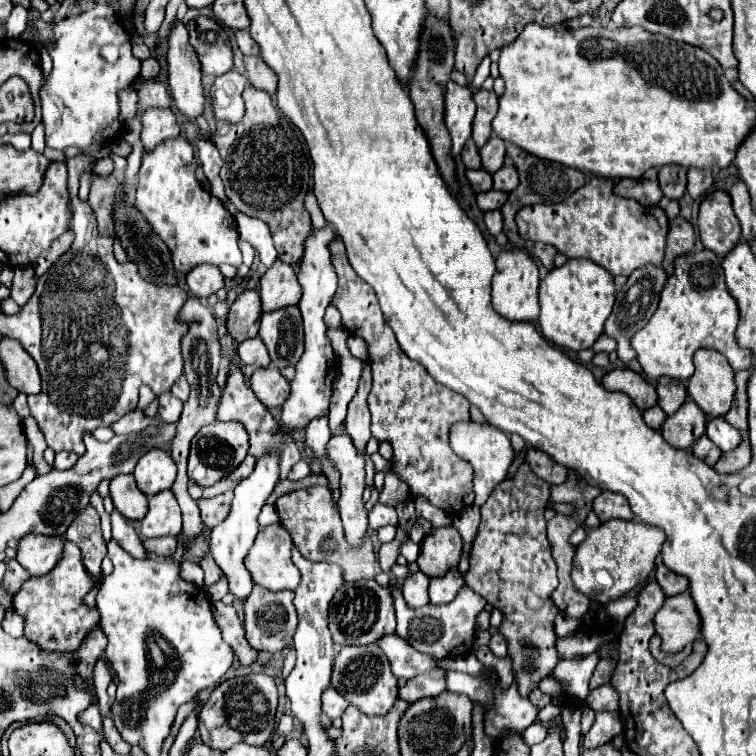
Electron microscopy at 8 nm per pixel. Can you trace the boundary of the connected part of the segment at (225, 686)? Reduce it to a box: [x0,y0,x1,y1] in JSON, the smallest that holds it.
[199,674,277,750]

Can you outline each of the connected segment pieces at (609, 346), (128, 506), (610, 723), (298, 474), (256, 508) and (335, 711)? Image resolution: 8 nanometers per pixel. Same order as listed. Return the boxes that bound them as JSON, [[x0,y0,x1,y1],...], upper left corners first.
[[593,334,615,354],[109,474,147,522],[583,712,623,748],[289,460,309,480],[209,452,279,600],[323,688,349,718]]

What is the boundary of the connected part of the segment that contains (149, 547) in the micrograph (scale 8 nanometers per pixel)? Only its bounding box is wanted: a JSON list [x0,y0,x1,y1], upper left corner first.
[143,536,177,556]

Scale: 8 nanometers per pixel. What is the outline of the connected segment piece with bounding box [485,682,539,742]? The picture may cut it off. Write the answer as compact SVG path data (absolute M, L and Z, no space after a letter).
M513 682L509 690L495 690L493 708L485 714L485 734L501 740L503 730L525 730L537 720L539 708L533 706L527 698L521 698L517 692L517 683Z

